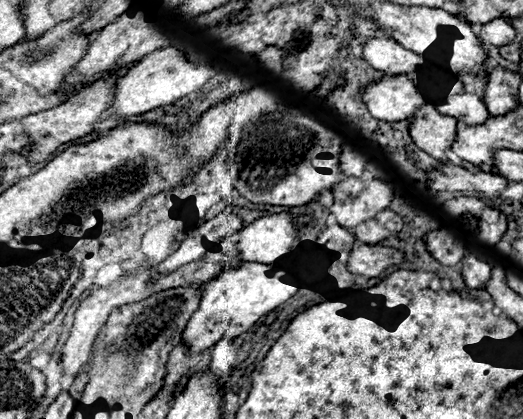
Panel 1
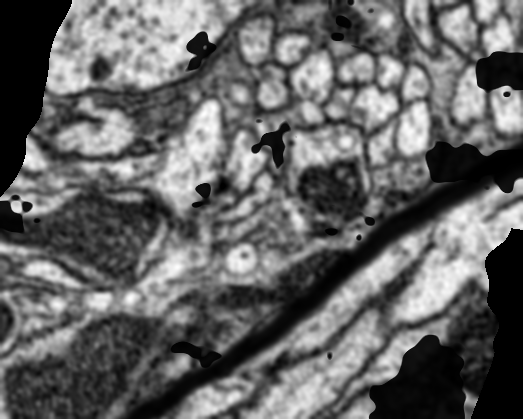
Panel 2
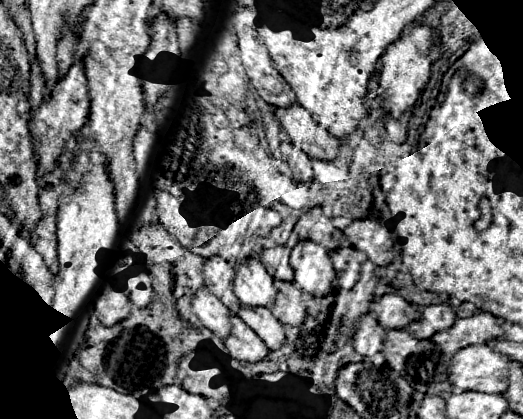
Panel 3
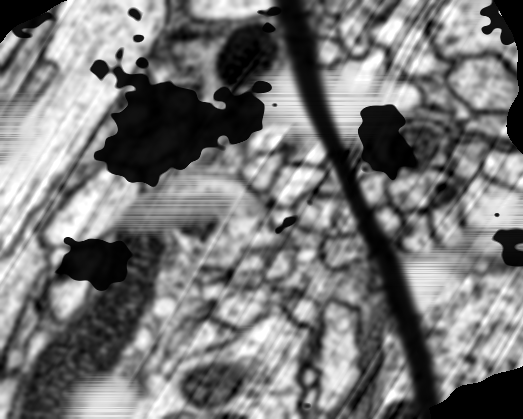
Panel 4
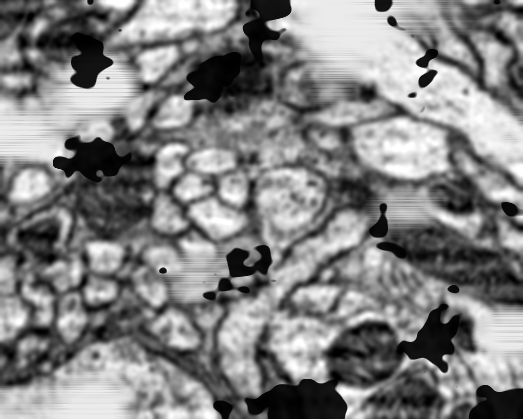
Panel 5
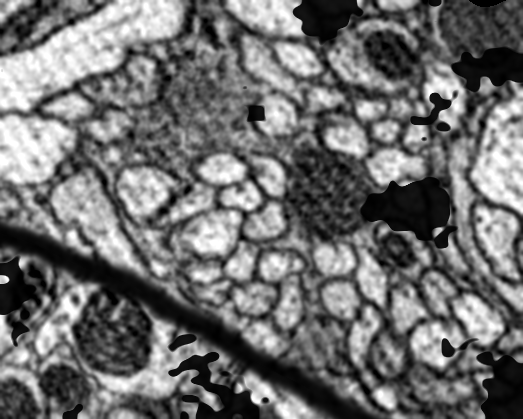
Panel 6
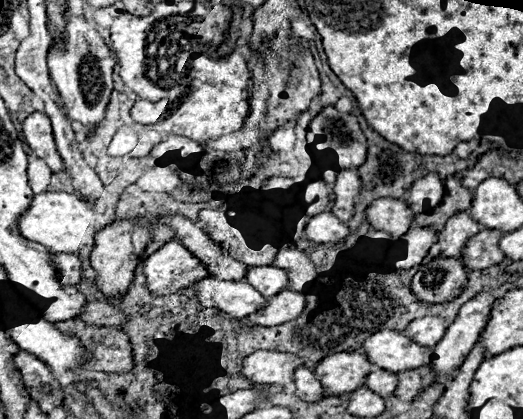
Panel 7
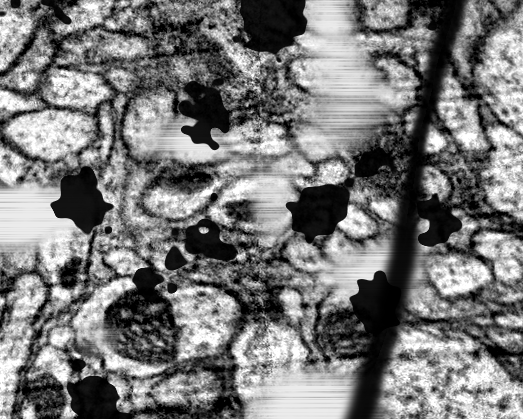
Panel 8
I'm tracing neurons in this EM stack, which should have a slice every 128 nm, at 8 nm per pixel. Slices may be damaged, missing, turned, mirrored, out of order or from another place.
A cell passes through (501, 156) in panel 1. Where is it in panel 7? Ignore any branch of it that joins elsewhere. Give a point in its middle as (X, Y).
(428, 330)

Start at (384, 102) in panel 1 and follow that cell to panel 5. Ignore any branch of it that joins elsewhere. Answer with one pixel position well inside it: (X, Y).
(177, 111)

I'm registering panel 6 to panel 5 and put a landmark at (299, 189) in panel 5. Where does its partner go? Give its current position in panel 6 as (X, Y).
(153, 198)

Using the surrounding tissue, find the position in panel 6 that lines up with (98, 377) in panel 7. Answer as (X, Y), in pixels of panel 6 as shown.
(103, 42)

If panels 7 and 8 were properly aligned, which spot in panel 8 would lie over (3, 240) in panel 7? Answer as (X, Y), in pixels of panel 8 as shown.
(19, 101)

